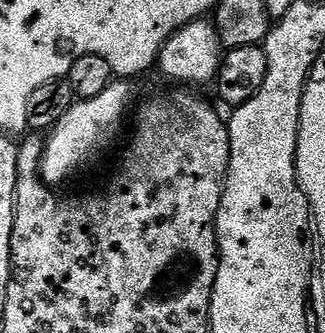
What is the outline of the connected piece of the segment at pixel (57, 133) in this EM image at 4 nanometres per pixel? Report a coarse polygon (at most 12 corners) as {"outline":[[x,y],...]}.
{"outline":[[113,80],[47,134],[40,176],[60,187],[116,136],[132,89]]}

